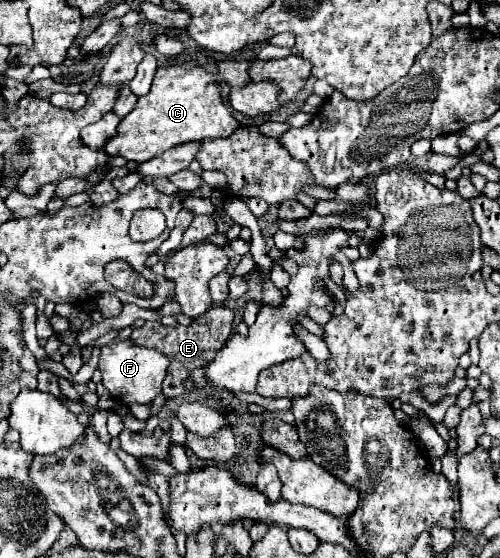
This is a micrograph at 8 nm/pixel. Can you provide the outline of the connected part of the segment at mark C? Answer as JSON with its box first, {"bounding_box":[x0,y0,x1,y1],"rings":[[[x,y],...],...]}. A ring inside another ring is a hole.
{"bounding_box":[105,61,239,163],"rings":[[[191,61],[161,65],[149,93],[139,97],[135,109],[121,119],[117,135],[107,139],[105,153],[109,157],[121,155],[127,161],[143,163],[181,143],[201,141],[205,137],[229,137],[239,127],[239,121],[225,107],[217,83],[215,75]]]}

